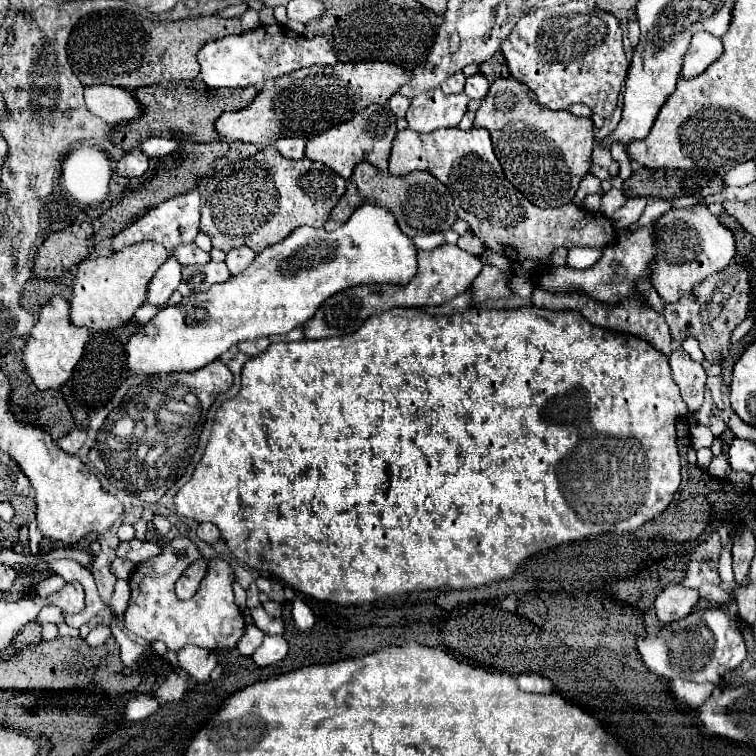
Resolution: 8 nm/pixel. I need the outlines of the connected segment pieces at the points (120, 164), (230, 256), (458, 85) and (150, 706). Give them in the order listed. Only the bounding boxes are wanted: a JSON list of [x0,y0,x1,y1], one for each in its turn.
[[117,149,149,177],[225,245,255,275],[441,71,465,93],[125,693,159,721]]

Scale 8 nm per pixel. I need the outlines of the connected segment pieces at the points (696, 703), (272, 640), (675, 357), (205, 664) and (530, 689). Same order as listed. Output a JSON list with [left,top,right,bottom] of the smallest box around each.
[[671,679,715,709],[251,635,287,667],[669,349,705,411],[177,645,217,683],[517,673,553,693]]

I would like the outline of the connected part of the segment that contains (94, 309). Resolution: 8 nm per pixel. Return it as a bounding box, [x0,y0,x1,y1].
[71,243,169,329]

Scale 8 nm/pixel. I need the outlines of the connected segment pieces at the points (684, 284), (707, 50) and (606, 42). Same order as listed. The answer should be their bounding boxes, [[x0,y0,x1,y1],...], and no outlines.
[[651,205,735,303],[681,31,723,79],[501,3,629,117]]

